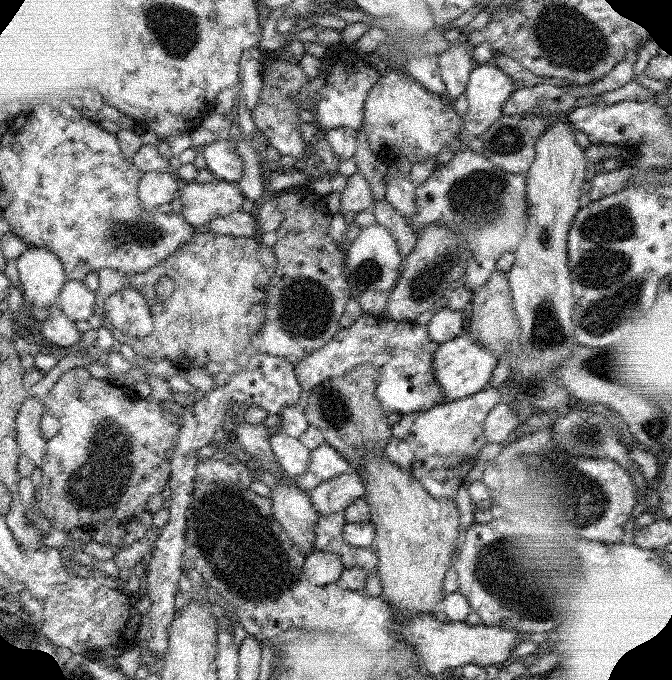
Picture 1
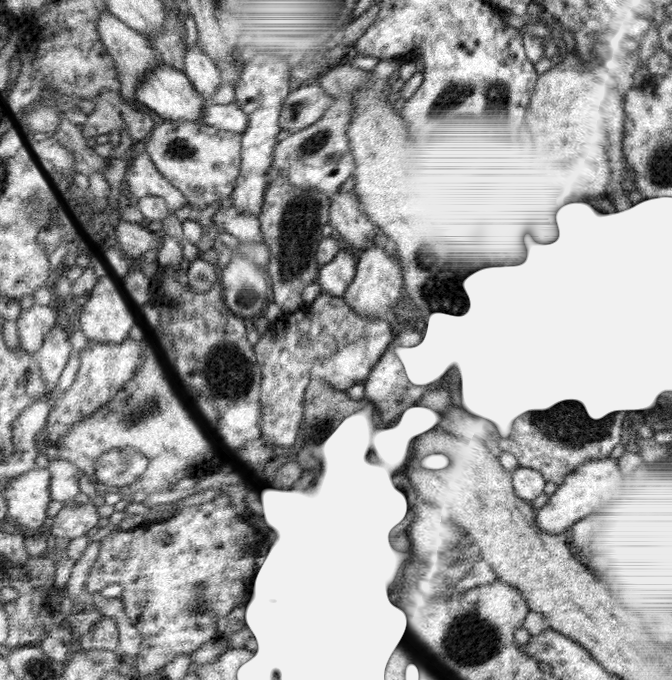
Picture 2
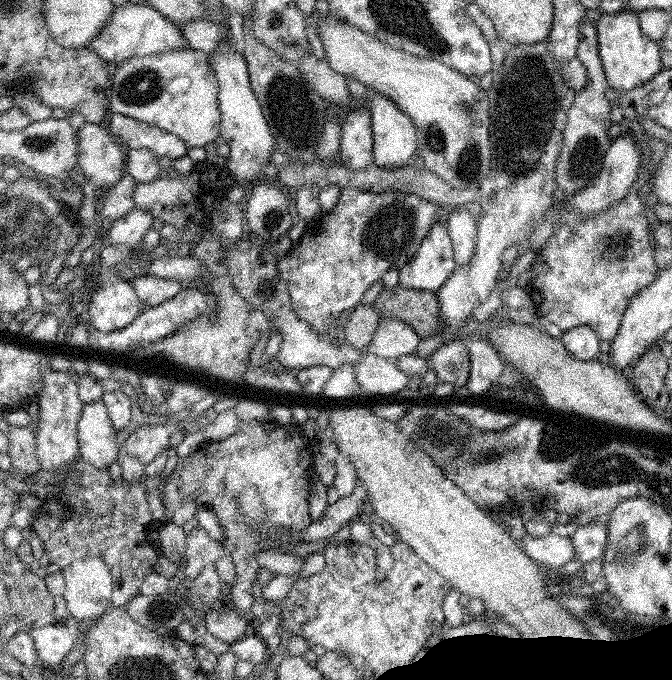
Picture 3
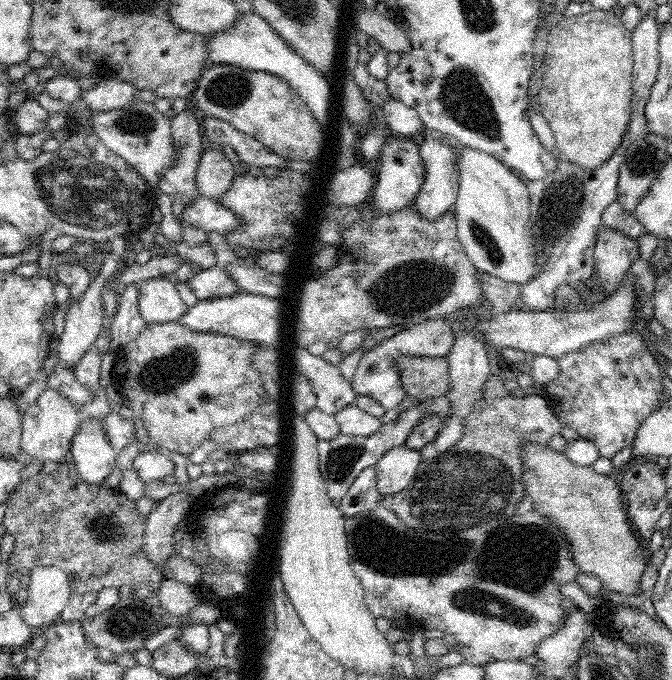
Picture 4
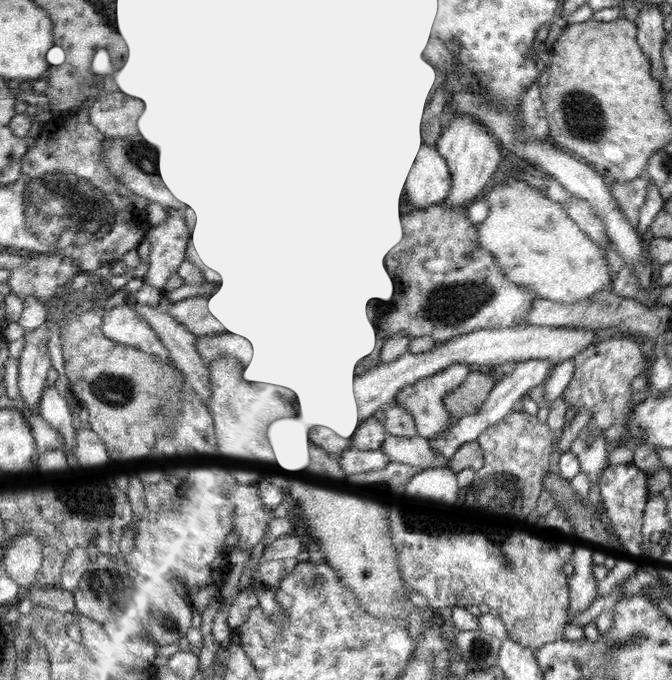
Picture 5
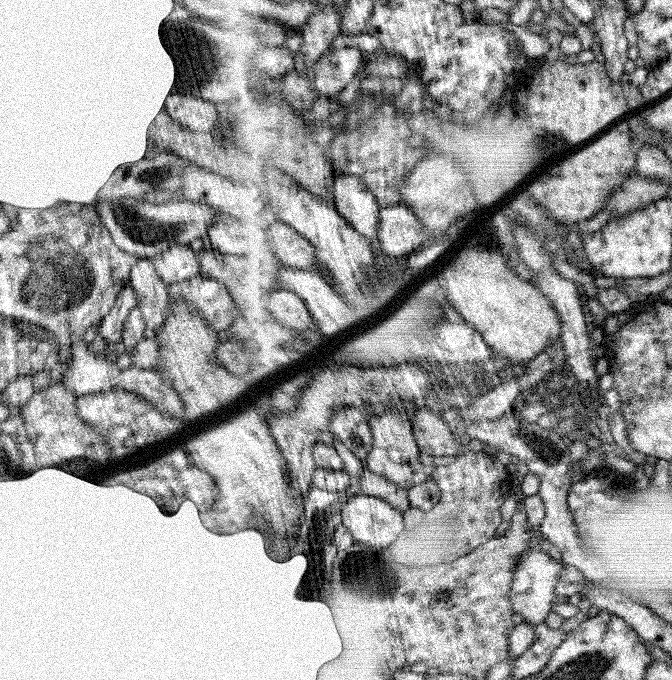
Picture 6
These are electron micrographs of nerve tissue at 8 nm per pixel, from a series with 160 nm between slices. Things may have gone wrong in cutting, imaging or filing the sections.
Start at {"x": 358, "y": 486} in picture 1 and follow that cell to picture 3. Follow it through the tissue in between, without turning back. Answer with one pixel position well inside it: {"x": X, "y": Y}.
{"x": 529, "y": 101}

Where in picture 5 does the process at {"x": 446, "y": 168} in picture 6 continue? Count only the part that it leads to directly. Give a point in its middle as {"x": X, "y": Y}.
{"x": 473, "y": 152}

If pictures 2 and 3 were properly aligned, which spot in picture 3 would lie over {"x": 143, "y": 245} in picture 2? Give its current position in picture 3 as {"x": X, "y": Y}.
{"x": 147, "y": 200}

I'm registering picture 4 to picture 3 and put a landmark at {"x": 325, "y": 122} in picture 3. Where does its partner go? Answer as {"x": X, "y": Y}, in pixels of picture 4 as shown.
{"x": 359, "y": 170}

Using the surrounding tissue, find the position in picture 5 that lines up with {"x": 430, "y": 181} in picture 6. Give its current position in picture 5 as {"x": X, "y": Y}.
{"x": 466, "y": 123}

